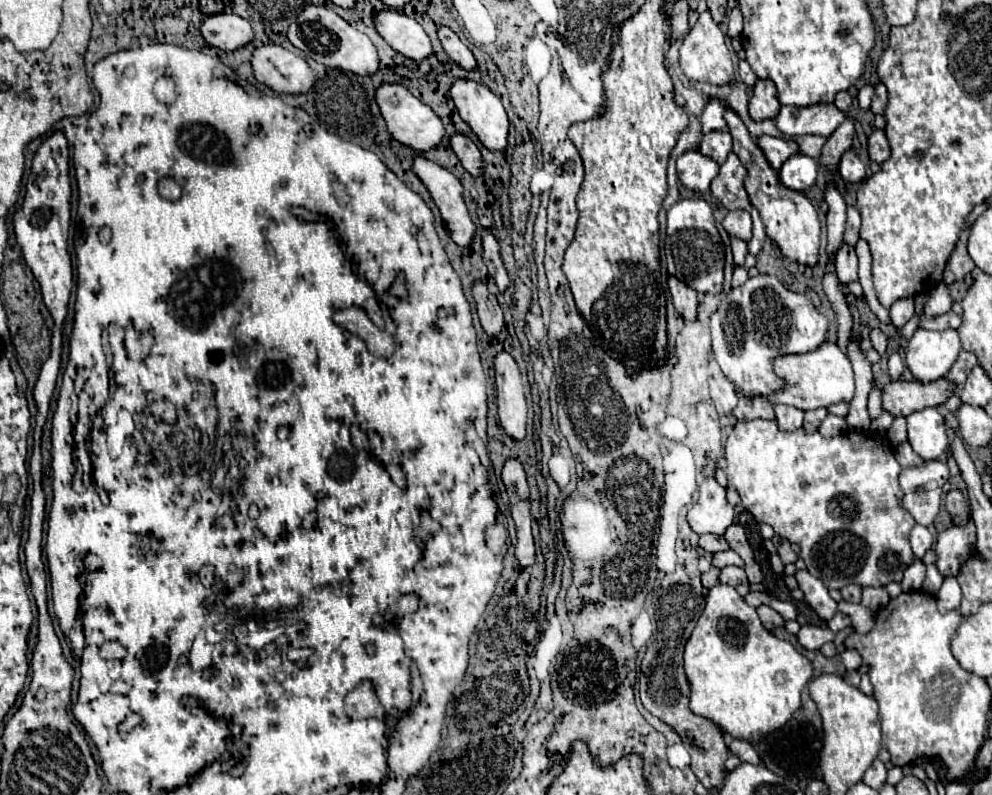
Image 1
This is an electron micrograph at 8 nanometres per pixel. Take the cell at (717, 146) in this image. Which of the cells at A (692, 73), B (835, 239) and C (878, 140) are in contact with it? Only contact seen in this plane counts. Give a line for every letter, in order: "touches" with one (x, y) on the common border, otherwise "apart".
A: apart
B: apart
C: apart

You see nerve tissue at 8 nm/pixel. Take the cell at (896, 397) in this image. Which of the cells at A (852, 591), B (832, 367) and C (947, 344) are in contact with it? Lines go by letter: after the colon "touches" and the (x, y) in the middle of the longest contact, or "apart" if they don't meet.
A: apart
B: apart
C: touches (930, 381)

